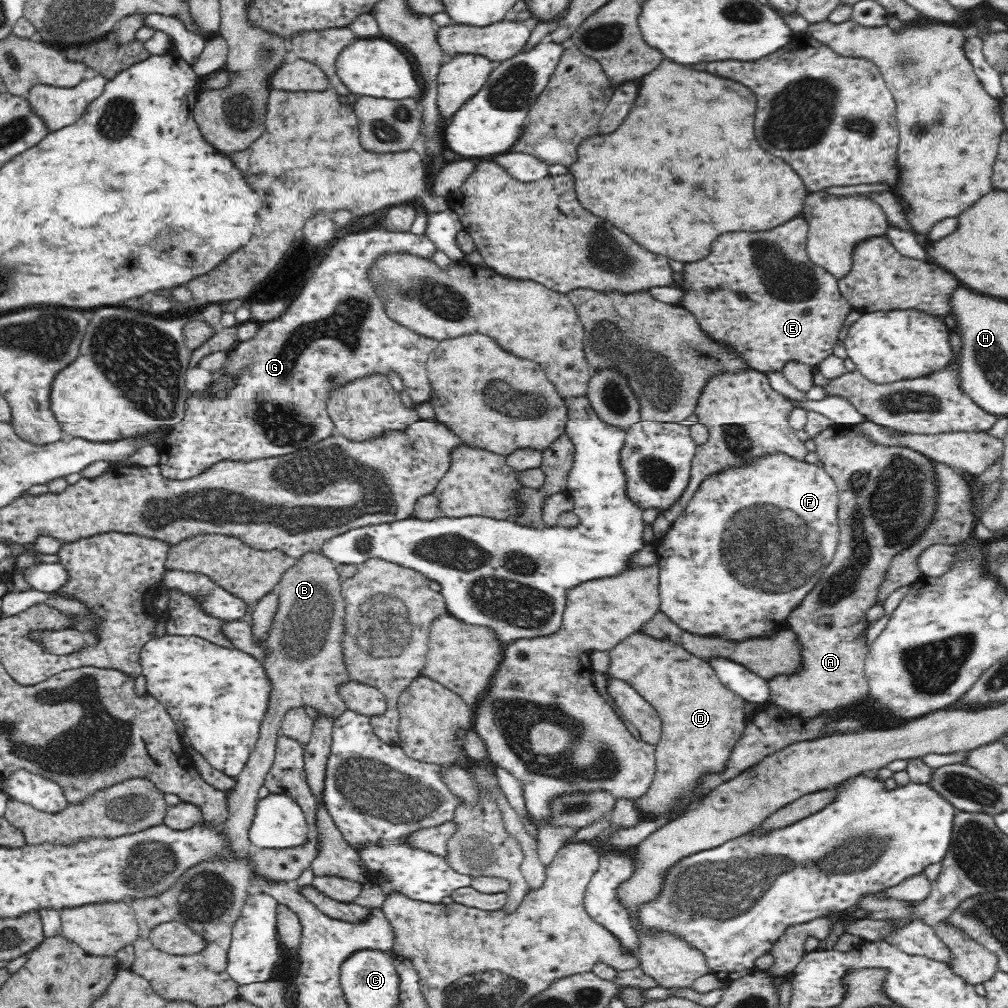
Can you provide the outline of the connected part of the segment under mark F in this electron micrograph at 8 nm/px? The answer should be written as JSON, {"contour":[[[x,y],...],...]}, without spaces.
{"contour":[[[770,453],[756,457],[739,467],[726,467],[717,473],[706,477],[698,485],[688,506],[674,519],[667,533],[654,543],[658,555],[659,568],[659,610],[670,617],[680,629],[699,636],[714,636],[735,642],[744,642],[750,638],[770,638],[776,632],[787,628],[787,616],[794,610],[802,599],[813,589],[817,580],[822,576],[822,570],[833,559],[839,542],[839,522],[837,515],[838,487],[834,479],[824,470],[821,464],[811,464],[799,461],[784,453]]]}

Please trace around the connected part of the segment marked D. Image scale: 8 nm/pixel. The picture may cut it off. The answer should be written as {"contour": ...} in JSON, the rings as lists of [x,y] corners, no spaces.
{"contour":[[[638,632],[606,653],[610,657],[606,675],[630,683],[657,710],[661,720],[661,737],[658,744],[655,744],[656,774],[648,792],[635,801],[635,809],[645,818],[660,818],[660,814],[683,806],[684,811],[678,811],[675,816],[680,818],[686,810],[700,802],[700,797],[696,797],[700,776],[726,770],[726,762],[747,723],[743,711],[745,700],[722,684],[708,661],[686,652],[676,643],[654,639]]]}

